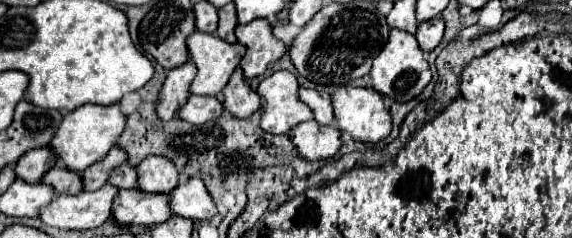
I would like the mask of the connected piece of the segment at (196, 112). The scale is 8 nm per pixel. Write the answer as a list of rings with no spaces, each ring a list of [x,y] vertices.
[[[190,95],[186,105],[182,105],[176,111],[178,119],[188,121],[192,125],[202,125],[218,115],[222,115],[220,101],[216,97],[200,97],[200,95]]]

